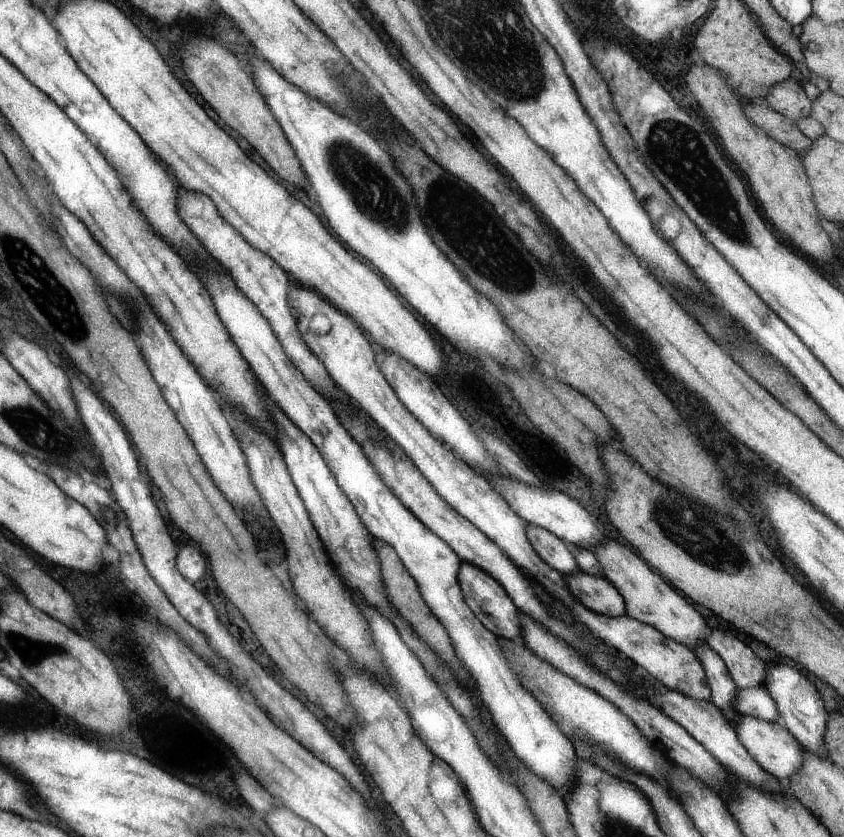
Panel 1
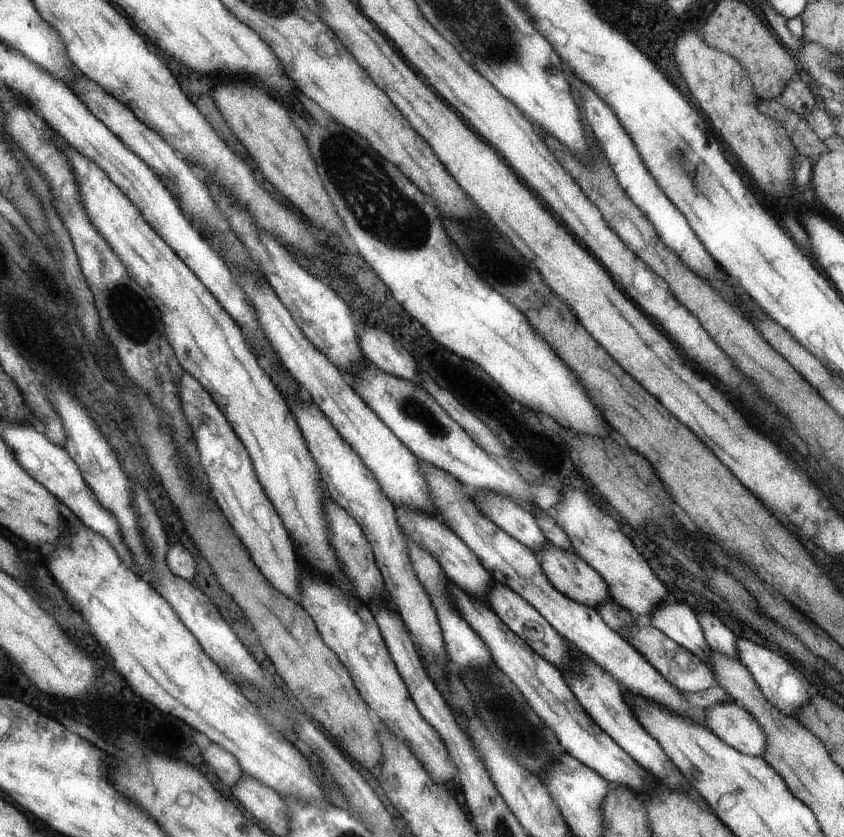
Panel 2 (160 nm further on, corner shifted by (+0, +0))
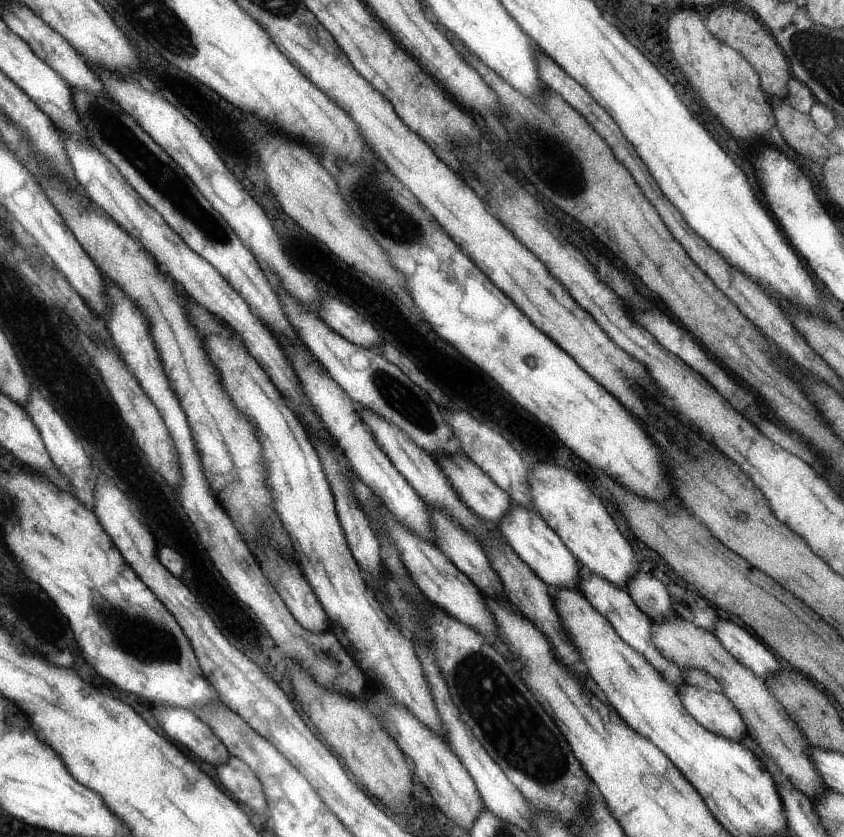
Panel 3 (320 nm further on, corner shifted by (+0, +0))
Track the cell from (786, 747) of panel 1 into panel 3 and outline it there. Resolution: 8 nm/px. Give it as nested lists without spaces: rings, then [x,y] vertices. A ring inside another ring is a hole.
[[[683,675],[677,695],[686,712],[706,730],[722,734],[724,738],[734,738],[736,742],[748,737],[745,720],[723,692],[698,688],[686,682]]]

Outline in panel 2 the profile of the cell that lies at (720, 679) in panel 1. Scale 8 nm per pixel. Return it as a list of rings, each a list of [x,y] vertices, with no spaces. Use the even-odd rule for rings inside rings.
[[[670,597],[653,610],[648,622],[709,665],[705,658],[712,650],[706,642],[694,610],[688,605]]]

